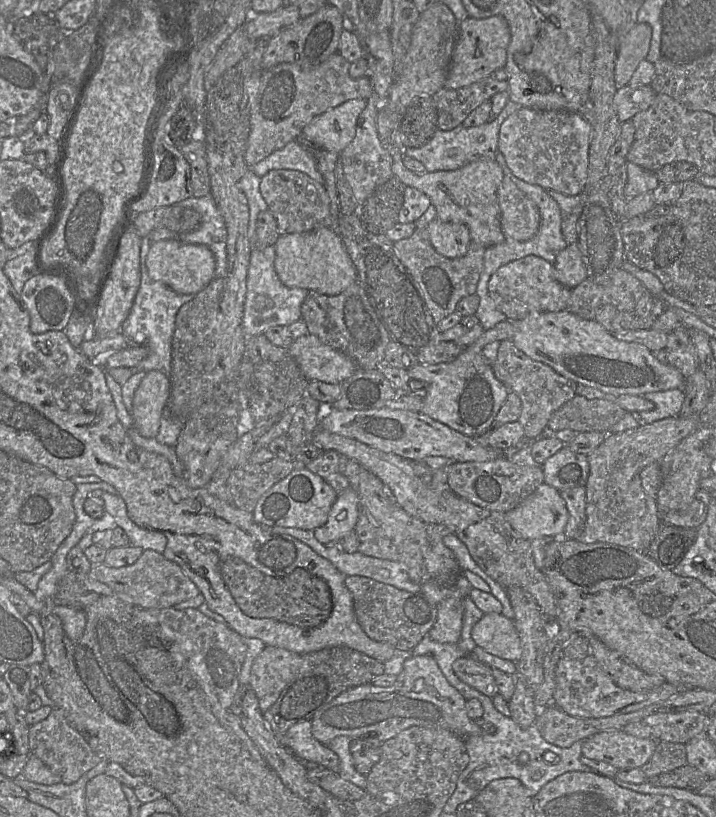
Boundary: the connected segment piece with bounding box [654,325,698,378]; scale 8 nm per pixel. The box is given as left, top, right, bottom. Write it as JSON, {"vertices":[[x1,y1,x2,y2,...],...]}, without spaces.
{"vertices":[[681,325,669,332,667,346,654,354,661,362,678,369,684,378,698,369,697,352,690,331]]}

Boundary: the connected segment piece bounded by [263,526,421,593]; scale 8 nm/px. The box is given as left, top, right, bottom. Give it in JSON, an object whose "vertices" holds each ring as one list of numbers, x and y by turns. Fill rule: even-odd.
{"vertices":[[263,526,263,530,267,532,289,535,312,548,318,555,330,561,335,568,337,568,345,576,363,576,375,580,377,582,385,583,394,586,398,589,416,593,421,591,421,585,411,581,408,573,408,567,401,562,394,562,387,559,379,559,362,553,346,553,340,552,336,549,328,549,324,544,320,543,314,536,313,531,290,527,267,527]]}

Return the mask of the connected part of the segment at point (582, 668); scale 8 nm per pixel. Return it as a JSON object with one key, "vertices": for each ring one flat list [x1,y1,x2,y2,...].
{"vertices":[[589,654,584,659,562,657,556,671,556,688,552,704,567,714,580,718,604,718,639,711,675,697,683,688,664,682,645,692,632,692,617,686,603,671,596,658]]}

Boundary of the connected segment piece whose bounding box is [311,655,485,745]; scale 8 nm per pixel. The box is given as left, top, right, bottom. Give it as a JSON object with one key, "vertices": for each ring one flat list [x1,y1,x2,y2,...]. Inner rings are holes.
{"vertices":[[411,656,392,686,359,685,318,709,311,719,312,734,324,745,342,735,351,739,377,738,384,742,413,726,442,728,460,737,485,734,468,716,466,701,447,681,432,656]]}

